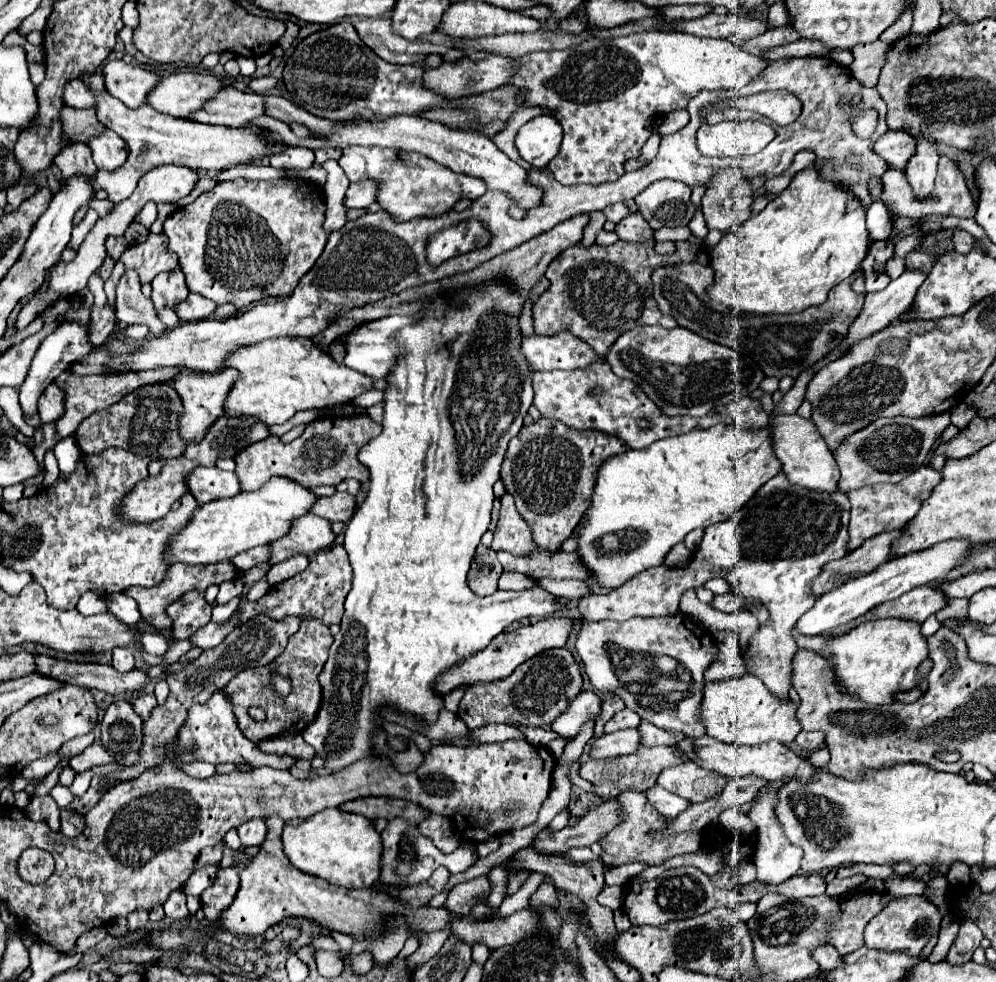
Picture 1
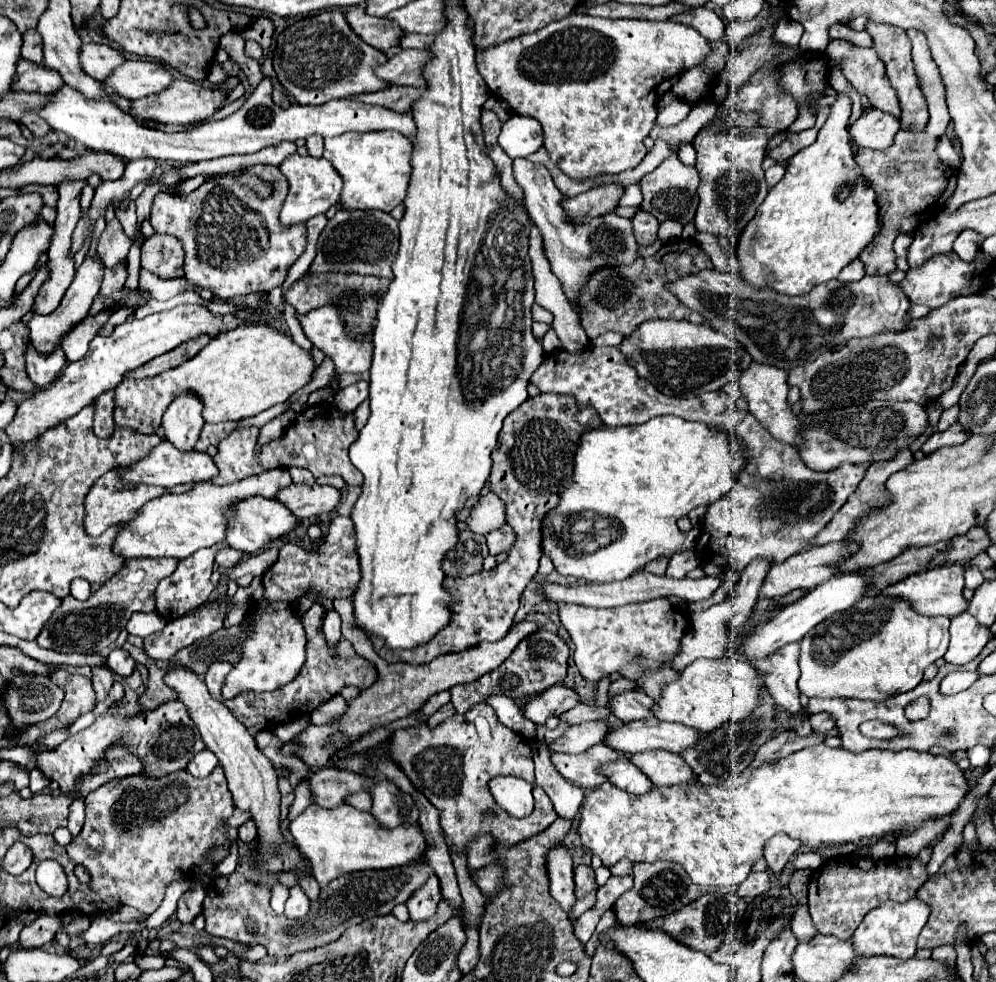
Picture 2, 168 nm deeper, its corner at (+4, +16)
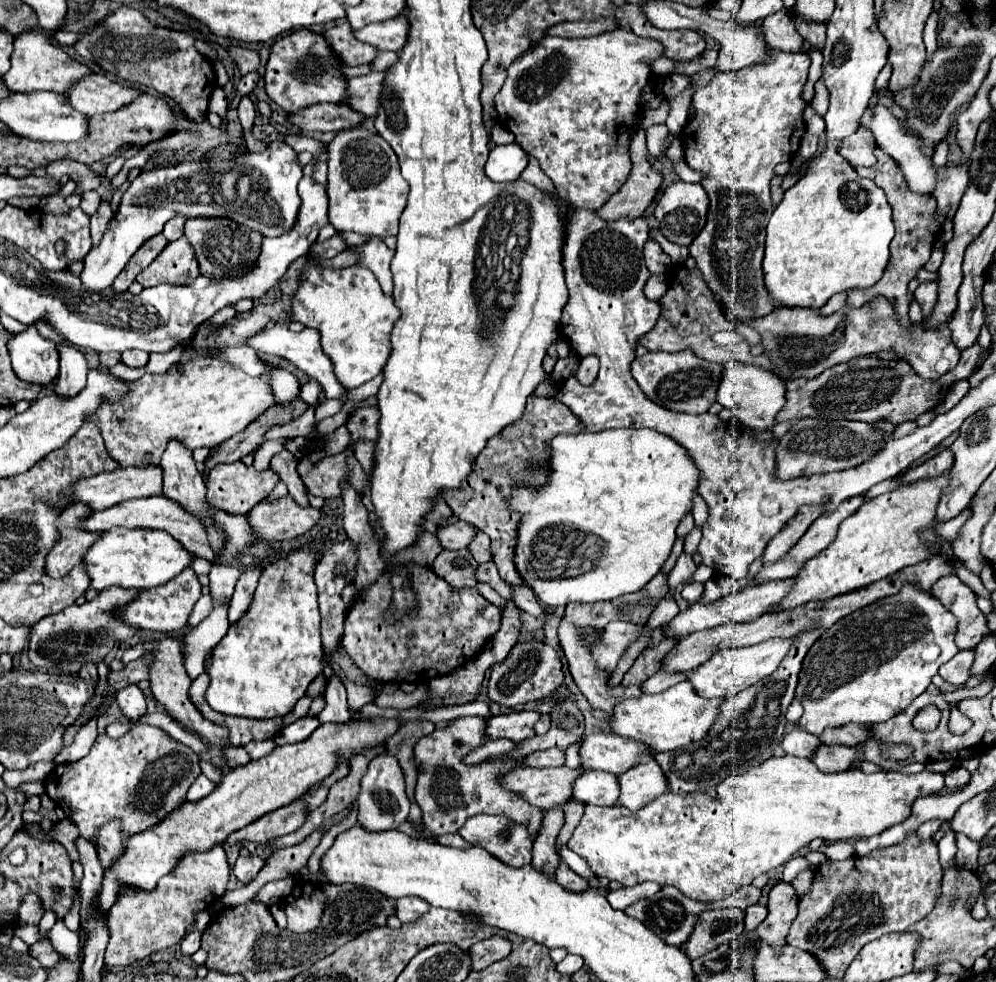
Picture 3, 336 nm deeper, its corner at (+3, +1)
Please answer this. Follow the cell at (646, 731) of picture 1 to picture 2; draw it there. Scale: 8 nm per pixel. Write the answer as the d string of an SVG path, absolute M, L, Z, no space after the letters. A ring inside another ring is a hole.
M628 690L622 694L616 694L608 700L608 706L614 716L618 716L622 722L632 722L632 720L642 720L650 718L650 706L652 698L646 696L642 690Z

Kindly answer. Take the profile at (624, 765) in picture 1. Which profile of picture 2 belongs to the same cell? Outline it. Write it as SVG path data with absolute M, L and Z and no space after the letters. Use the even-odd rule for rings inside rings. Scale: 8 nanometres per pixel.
M596 744L594 748L582 754L552 754L552 764L570 784L578 788L596 788L602 782L606 782L606 778L600 776L596 770L604 762L622 760L622 758L626 756L614 752L606 744Z

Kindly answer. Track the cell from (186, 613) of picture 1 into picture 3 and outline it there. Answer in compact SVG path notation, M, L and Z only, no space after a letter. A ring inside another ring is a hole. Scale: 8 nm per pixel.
M187 567L187 571L183 571L183 575L177 575L175 579L171 579L171 583L167 583L163 587L143 589L135 601L131 601L127 607L121 609L119 617L125 623L131 623L141 629L151 629L151 631L157 631L163 635L183 633L187 627L189 615L191 615L195 603L199 601L199 597L201 597L201 583L197 579L197 573L191 567Z

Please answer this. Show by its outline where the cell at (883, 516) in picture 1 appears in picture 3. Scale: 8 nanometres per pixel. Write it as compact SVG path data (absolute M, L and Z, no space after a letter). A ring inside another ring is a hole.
M865 495L851 497L851 499L847 499L847 503L843 503L843 507L839 507L839 511L835 511L835 515L823 515L823 517L815 519L811 523L811 527L807 529L807 533L799 539L799 543L787 555L783 555L783 559L779 559L779 563L761 567L761 571L755 577L755 583L795 577L809 559L813 559L825 547L831 545L831 541L837 537L837 529L839 529L841 521L851 517L863 503L865 503Z

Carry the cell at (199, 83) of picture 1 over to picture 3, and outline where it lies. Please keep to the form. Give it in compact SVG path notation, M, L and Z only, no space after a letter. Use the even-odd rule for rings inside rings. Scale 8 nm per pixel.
M93 73L87 79L81 79L65 95L69 103L83 115L99 115L119 111L143 95L143 91L111 81L103 73Z

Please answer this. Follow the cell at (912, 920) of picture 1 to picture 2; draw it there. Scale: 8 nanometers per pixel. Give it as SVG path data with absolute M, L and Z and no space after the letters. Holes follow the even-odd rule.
M918 898L908 900L904 904L898 902L884 902L878 908L874 908L866 920L858 926L858 930L852 936L854 942L854 950L862 956L862 958L870 958L870 956L894 956L894 958L912 958L916 952L916 940L920 930L924 928L926 920L928 920L930 908L926 908L926 904Z

